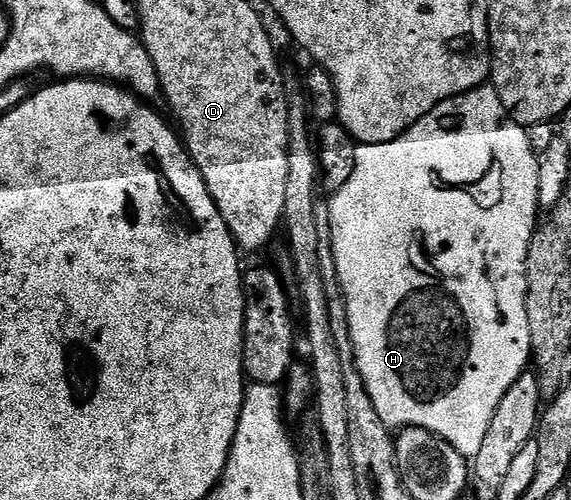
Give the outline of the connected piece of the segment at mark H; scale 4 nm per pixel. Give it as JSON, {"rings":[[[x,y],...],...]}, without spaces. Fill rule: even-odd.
{"rings":[[[490,83],[477,85],[472,91],[458,93],[440,103],[409,131],[388,143],[359,144],[355,148],[352,176],[328,201],[330,238],[340,297],[346,300],[346,321],[350,324],[348,341],[354,347],[354,361],[372,403],[376,403],[376,411],[380,411],[380,419],[384,419],[391,430],[427,429],[452,443],[462,457],[472,459],[480,451],[480,443],[484,443],[488,423],[492,423],[492,415],[496,415],[500,399],[504,399],[508,387],[516,383],[519,375],[527,372],[532,354],[526,306],[526,261],[530,257],[530,244],[540,219],[538,159],[539,154],[535,153],[532,143],[528,143],[526,129],[511,119],[504,103],[500,103],[500,95]]]}

